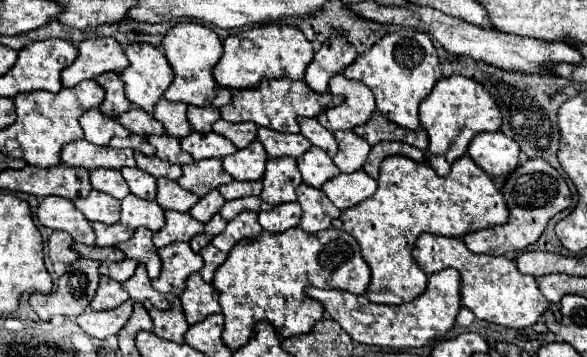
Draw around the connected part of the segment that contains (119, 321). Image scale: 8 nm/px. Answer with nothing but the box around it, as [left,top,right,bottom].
[76,301,132,339]

